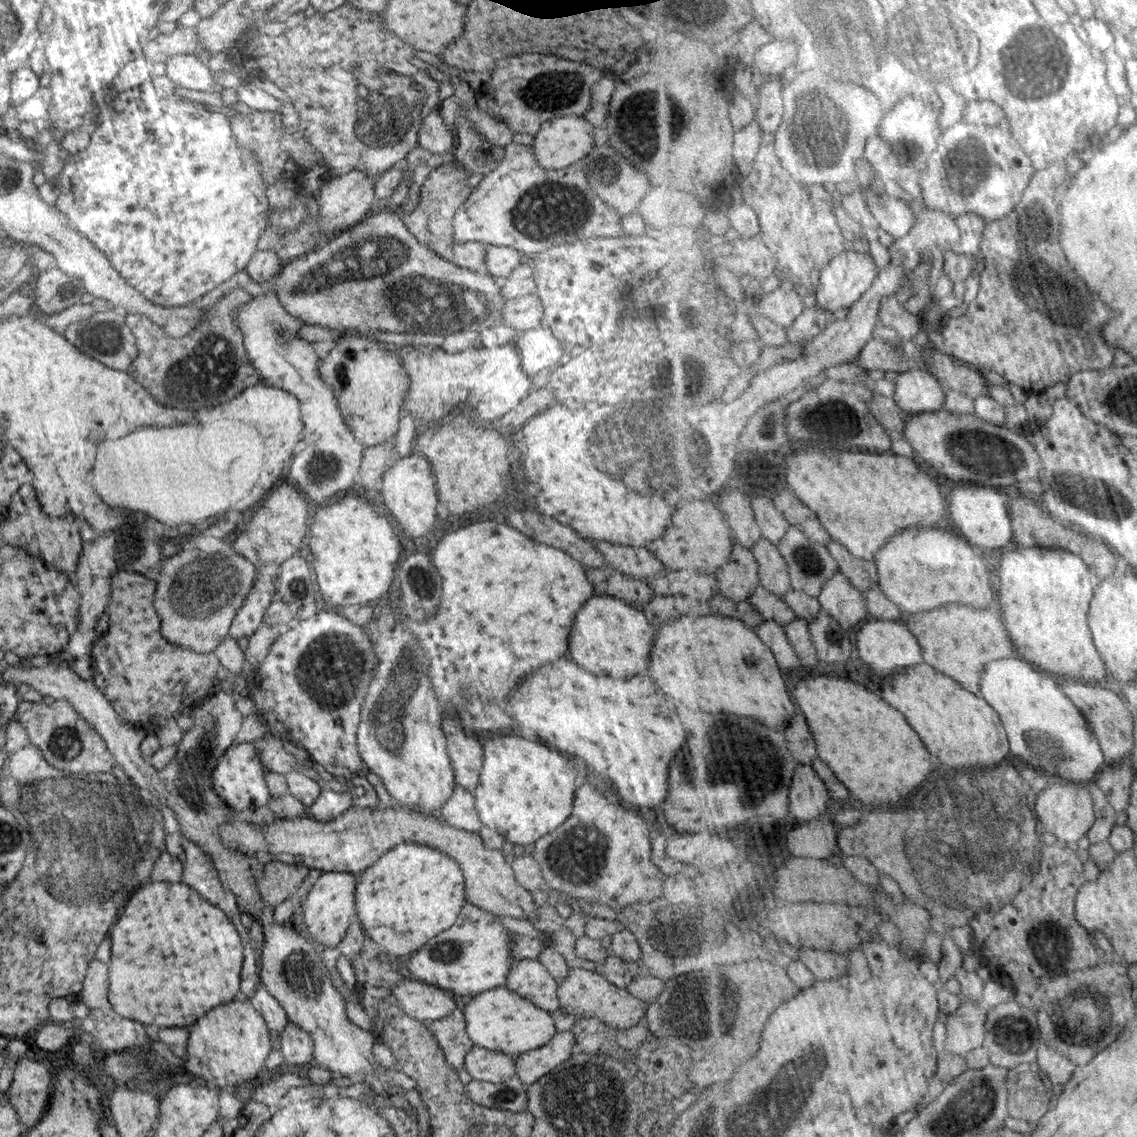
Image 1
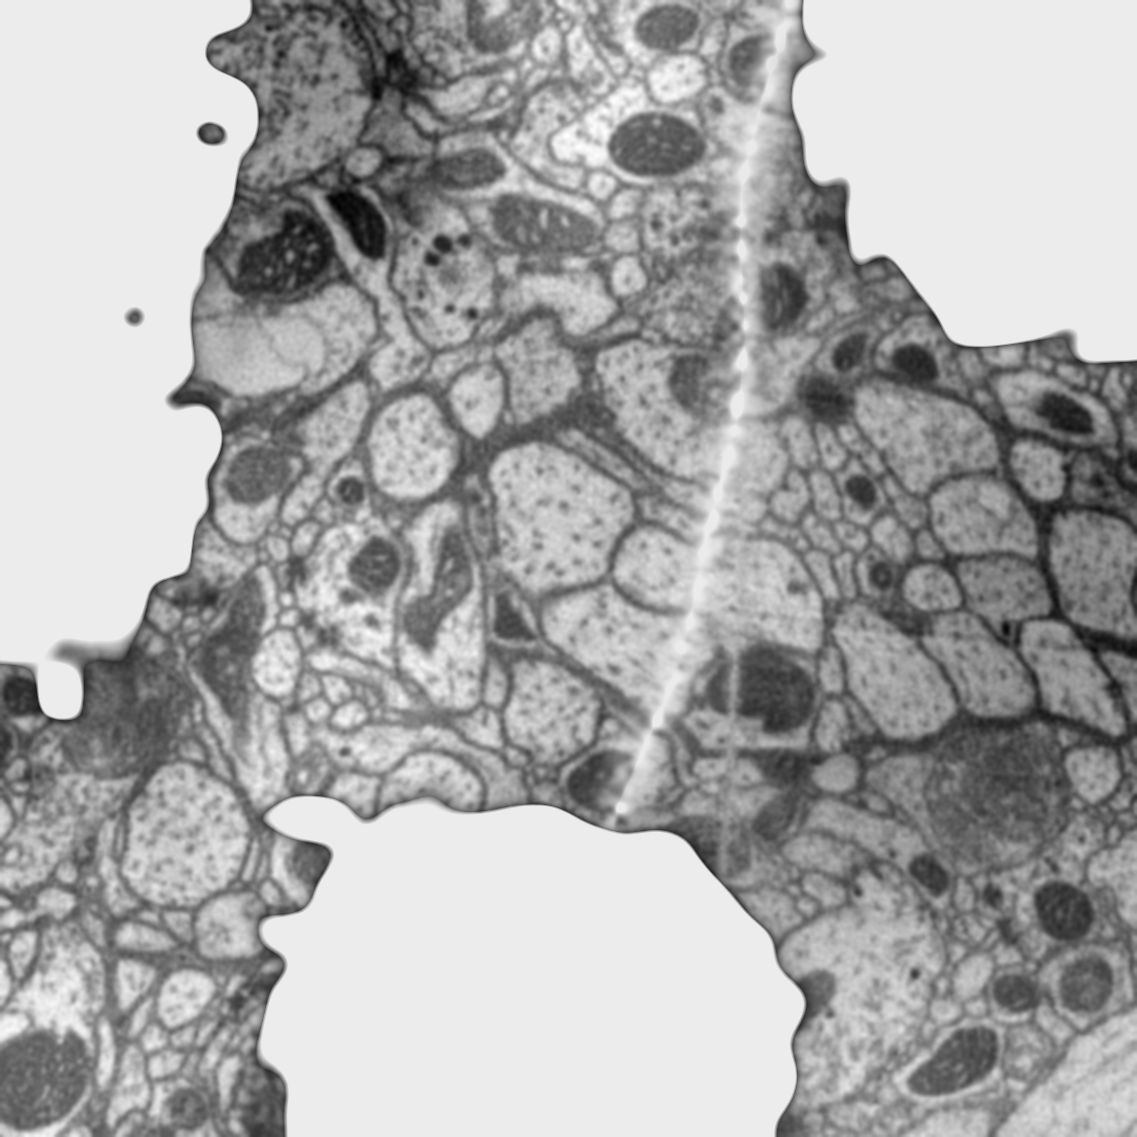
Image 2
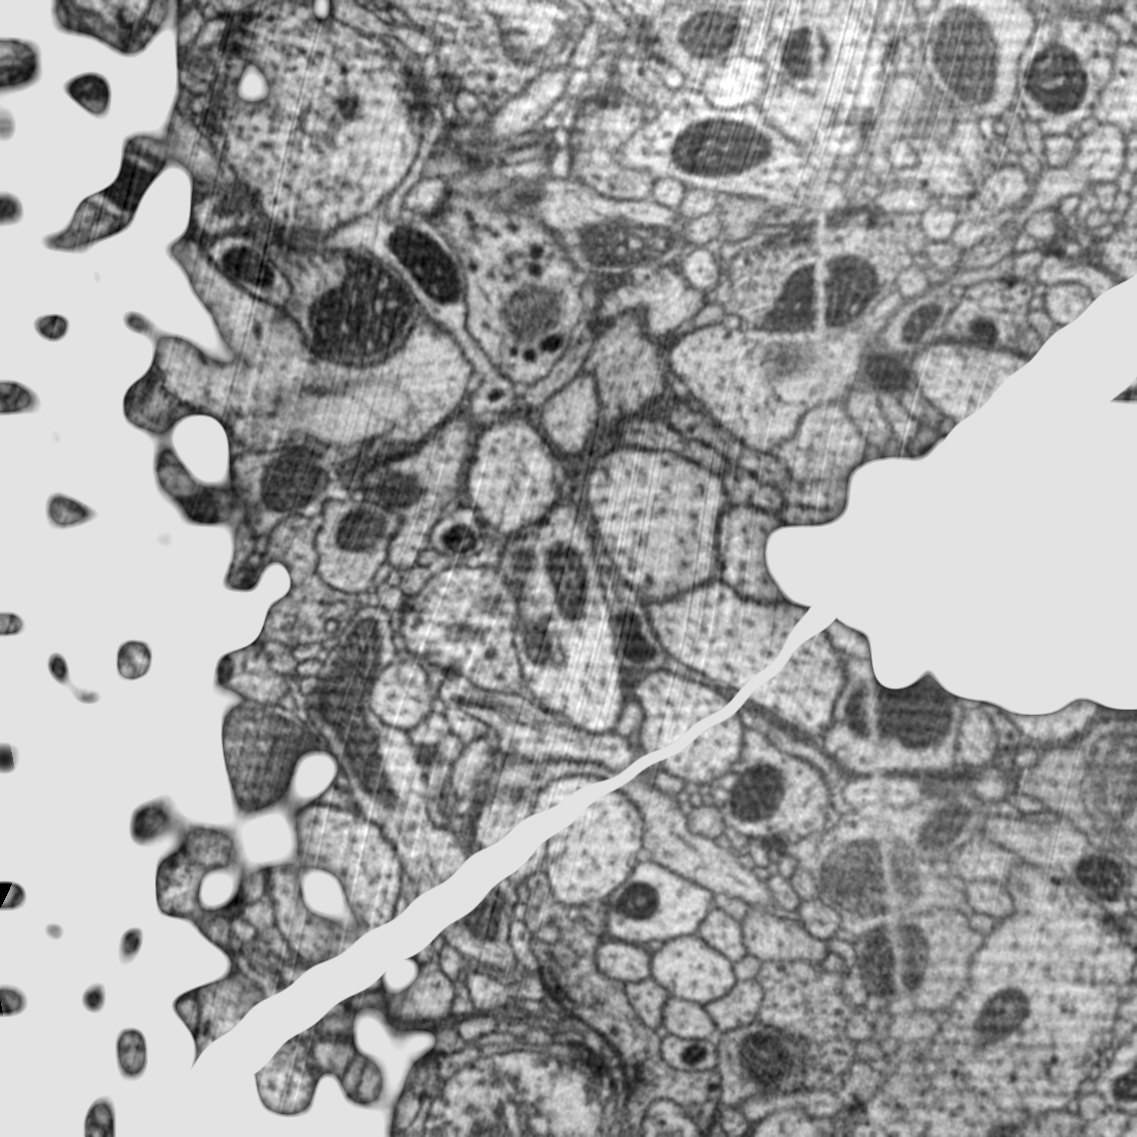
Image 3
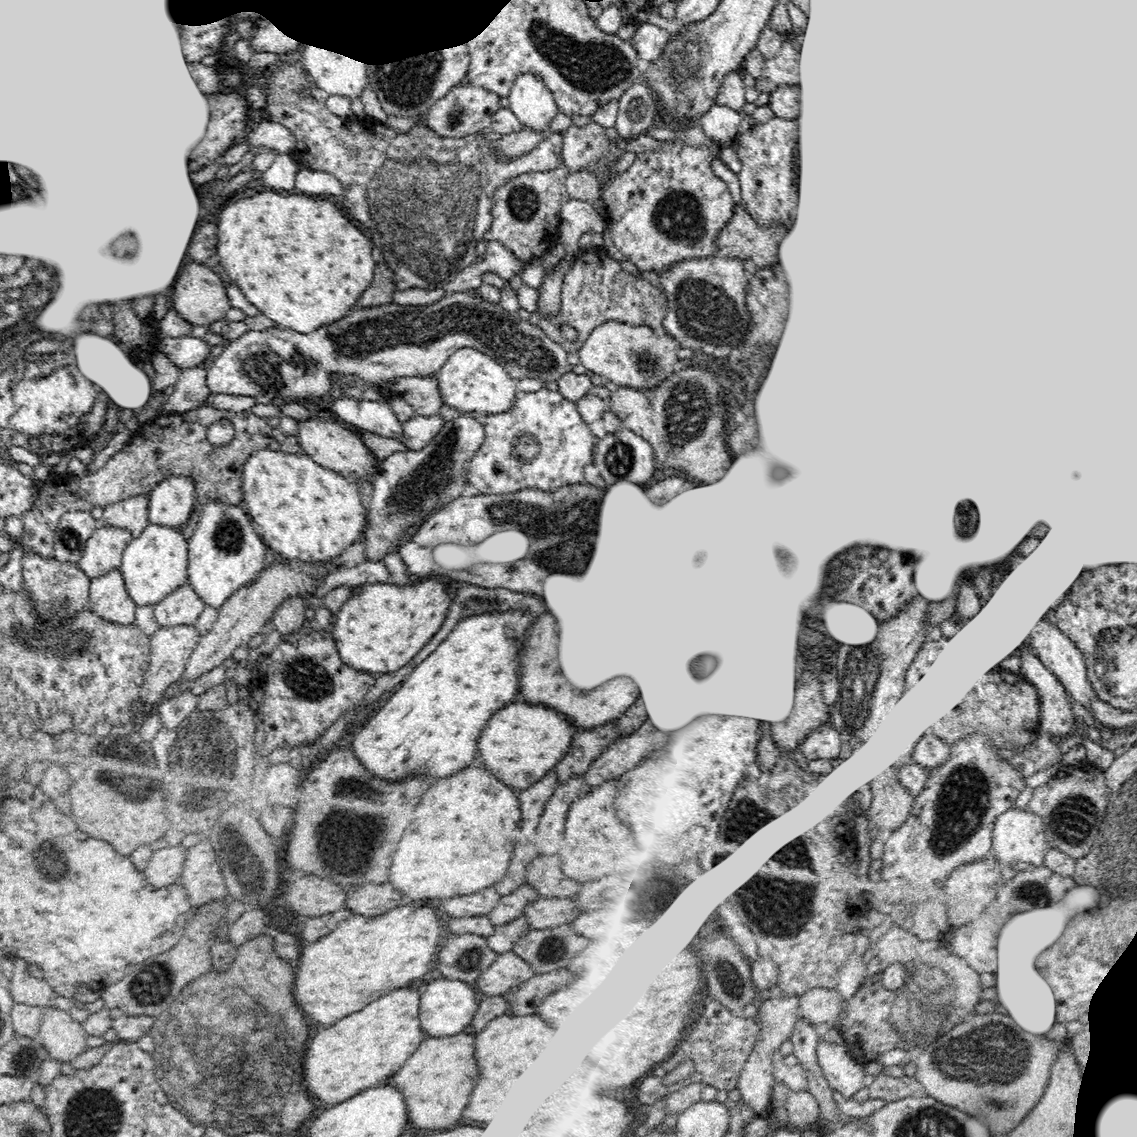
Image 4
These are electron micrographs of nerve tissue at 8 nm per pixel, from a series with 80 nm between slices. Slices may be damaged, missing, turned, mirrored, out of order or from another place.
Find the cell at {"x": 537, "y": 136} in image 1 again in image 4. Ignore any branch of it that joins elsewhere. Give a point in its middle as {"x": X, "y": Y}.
{"x": 1017, "y": 842}

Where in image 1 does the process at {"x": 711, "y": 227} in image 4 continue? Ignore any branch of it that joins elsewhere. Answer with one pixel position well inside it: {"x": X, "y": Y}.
{"x": 12, "y": 600}

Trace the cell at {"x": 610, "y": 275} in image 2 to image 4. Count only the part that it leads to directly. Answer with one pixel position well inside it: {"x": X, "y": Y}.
{"x": 825, "y": 742}

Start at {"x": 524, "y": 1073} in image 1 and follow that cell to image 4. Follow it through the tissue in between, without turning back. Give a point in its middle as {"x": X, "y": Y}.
{"x": 108, "y": 598}

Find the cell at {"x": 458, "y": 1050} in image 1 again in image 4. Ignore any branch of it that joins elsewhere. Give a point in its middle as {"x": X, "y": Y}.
{"x": 131, "y": 513}

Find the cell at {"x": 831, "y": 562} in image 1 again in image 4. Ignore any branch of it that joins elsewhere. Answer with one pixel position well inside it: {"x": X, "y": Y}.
{"x": 546, "y": 952}

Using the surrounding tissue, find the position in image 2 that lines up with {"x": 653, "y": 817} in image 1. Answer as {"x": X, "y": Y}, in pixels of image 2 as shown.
{"x": 678, "y": 734}

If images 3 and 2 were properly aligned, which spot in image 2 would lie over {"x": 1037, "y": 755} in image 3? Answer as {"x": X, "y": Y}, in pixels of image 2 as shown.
{"x": 887, "y": 747}

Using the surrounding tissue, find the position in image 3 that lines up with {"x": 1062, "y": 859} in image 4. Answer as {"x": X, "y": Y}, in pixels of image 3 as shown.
{"x": 756, "y": 32}

